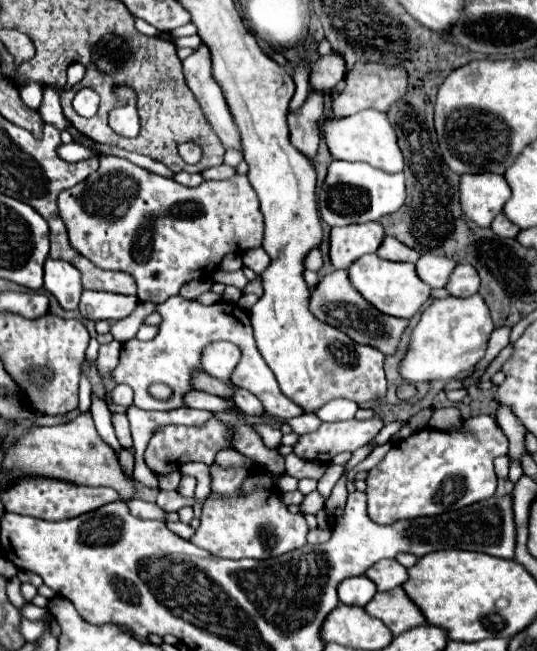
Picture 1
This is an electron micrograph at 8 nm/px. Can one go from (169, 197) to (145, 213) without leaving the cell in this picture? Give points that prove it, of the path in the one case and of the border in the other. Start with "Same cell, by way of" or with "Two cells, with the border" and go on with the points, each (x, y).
Same cell, by way of (149, 214)

